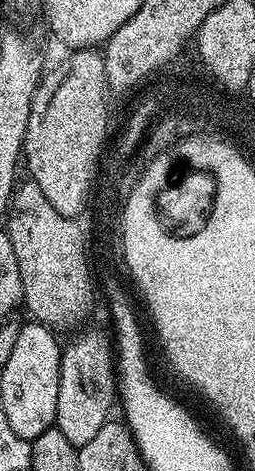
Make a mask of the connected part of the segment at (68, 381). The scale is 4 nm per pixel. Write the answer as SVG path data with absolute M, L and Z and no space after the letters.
M85 326L85 331L77 330L69 343L63 344L60 353L60 384L58 385L58 409L54 426L60 430L62 437L70 441L74 448L86 445L98 429L109 422L108 410L112 399L118 395L118 367L114 362L114 343L96 327Z

